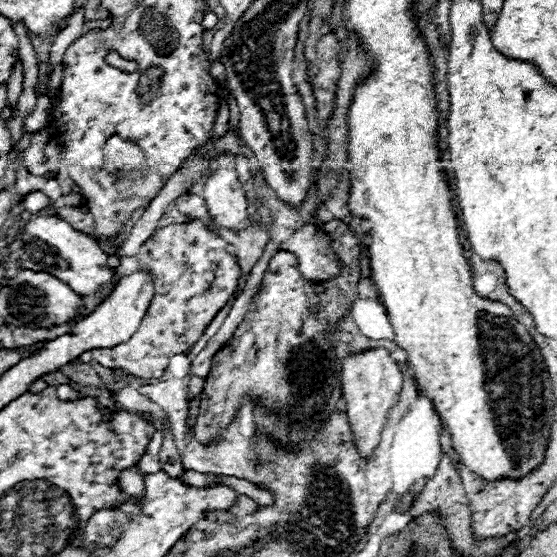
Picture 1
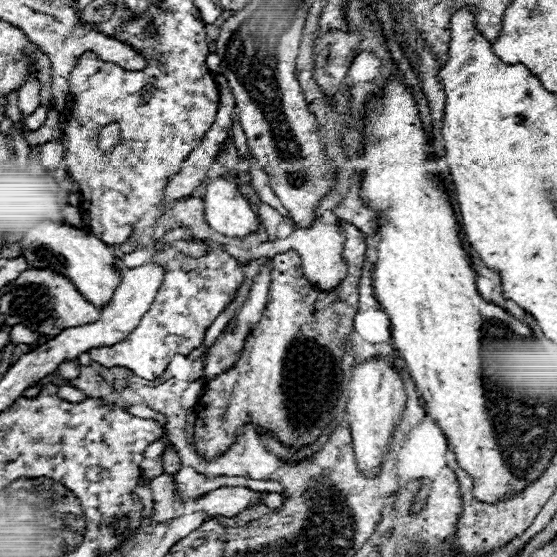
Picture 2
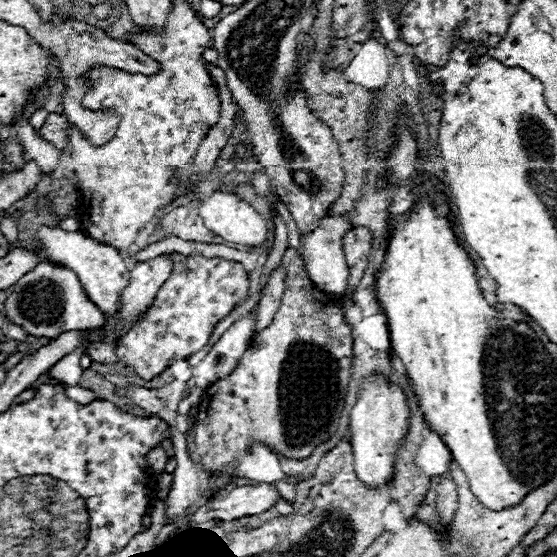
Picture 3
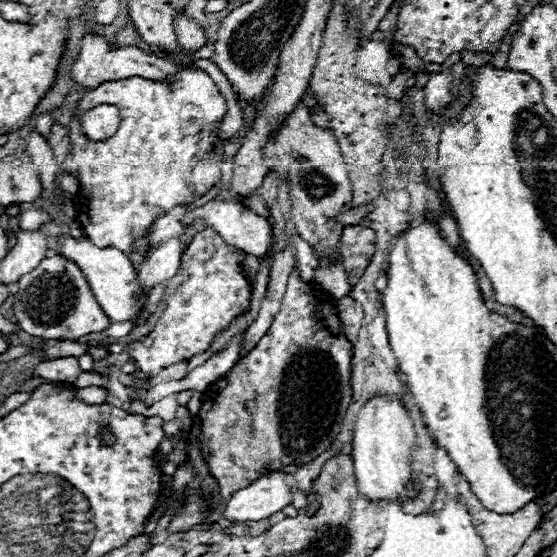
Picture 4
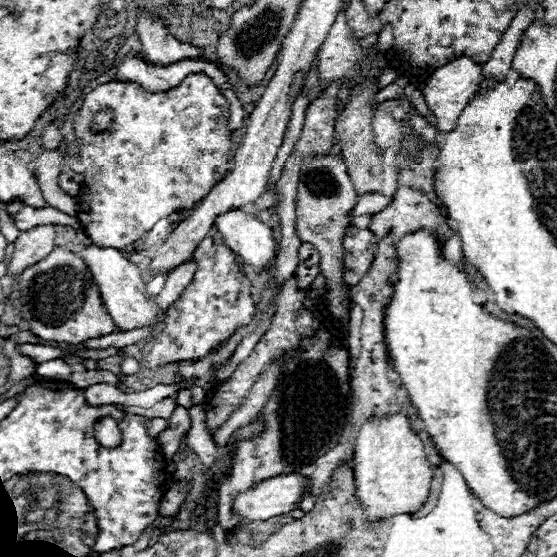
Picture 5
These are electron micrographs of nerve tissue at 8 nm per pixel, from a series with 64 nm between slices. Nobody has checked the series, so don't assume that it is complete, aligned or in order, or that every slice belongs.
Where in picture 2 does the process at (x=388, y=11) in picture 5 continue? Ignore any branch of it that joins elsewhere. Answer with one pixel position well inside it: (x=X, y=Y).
(x=432, y=13)

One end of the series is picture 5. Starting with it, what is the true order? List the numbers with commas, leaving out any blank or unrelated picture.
5, 4, 3, 2, 1

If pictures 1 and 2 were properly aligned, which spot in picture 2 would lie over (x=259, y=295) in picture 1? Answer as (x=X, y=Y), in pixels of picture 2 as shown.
(x=259, y=295)

